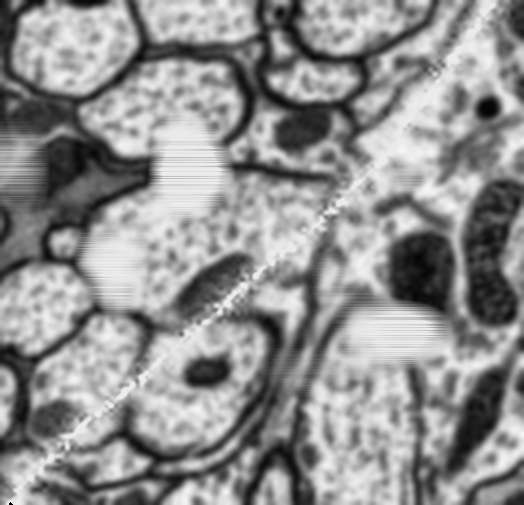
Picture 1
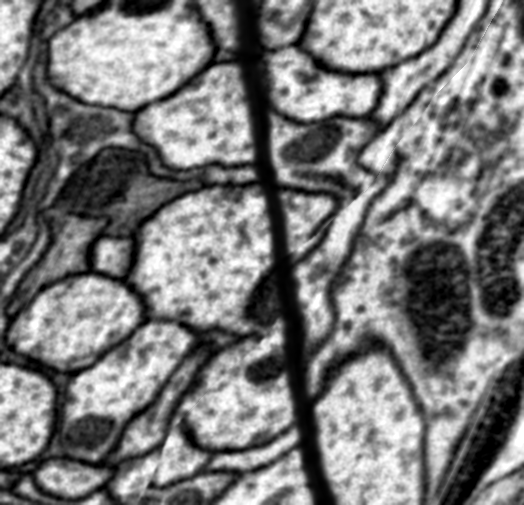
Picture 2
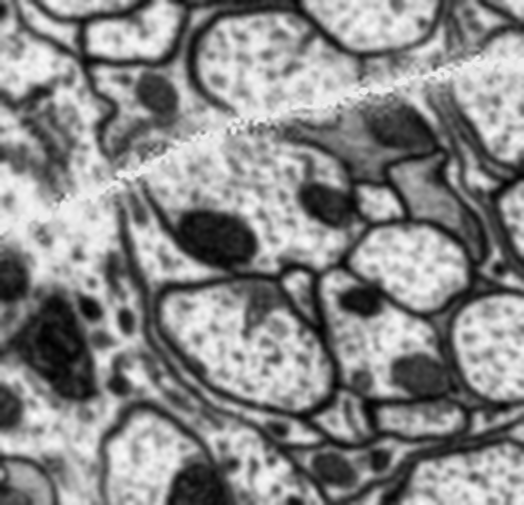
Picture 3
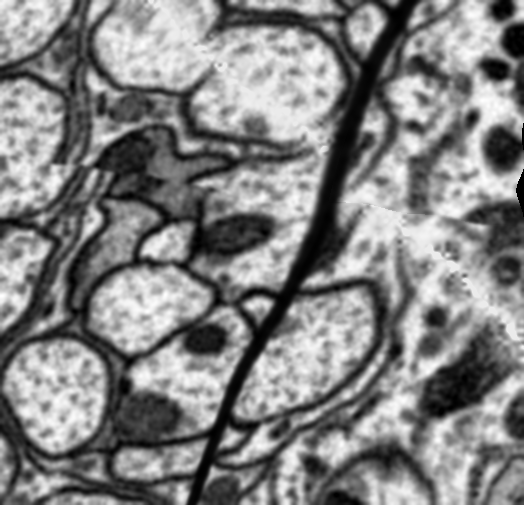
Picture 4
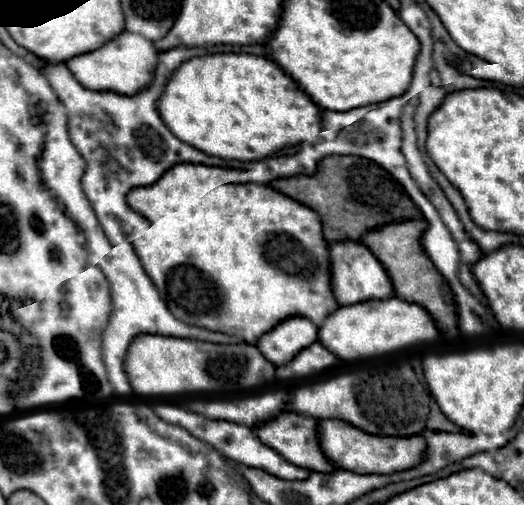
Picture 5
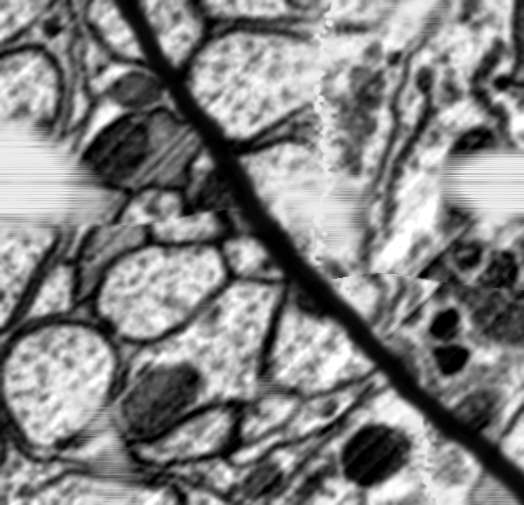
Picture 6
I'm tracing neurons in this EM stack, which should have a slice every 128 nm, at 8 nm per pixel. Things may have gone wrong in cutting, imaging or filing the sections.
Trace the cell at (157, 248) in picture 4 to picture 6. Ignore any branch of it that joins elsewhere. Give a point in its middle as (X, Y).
(154, 216)

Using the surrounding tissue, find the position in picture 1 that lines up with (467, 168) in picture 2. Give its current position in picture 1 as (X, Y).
(455, 159)

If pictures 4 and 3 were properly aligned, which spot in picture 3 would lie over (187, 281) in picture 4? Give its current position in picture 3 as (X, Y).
(357, 238)

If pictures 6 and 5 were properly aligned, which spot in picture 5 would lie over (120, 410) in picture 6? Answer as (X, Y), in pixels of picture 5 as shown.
(409, 400)

